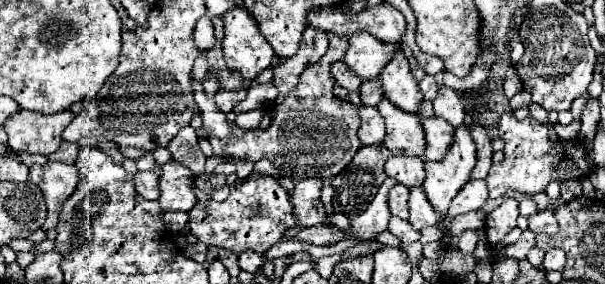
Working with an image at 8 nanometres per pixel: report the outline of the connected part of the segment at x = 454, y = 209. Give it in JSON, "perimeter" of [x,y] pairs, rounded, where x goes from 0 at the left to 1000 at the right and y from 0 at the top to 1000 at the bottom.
{"perimeter":[[[777,634],[750,697],[750,711],[744,718],[740,739],[740,768],[780,746],[780,739],[793,739],[803,711],[807,683],[803,683],[803,641],[800,634]]]}

